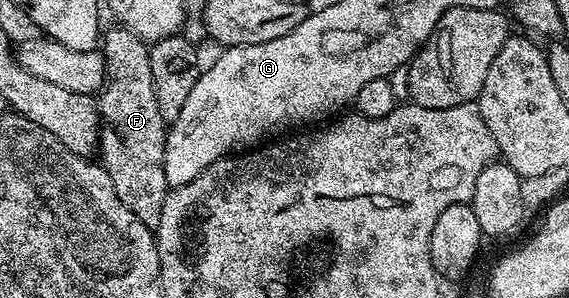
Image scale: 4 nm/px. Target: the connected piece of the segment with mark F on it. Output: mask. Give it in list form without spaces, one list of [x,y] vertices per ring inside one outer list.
[[[127,28],[105,29],[100,44],[106,59],[106,83],[97,97],[100,113],[100,163],[112,178],[116,198],[132,210],[136,218],[157,222],[164,210],[168,185],[164,174],[164,146],[168,121],[156,106],[156,86],[152,86],[152,62],[147,41]]]

